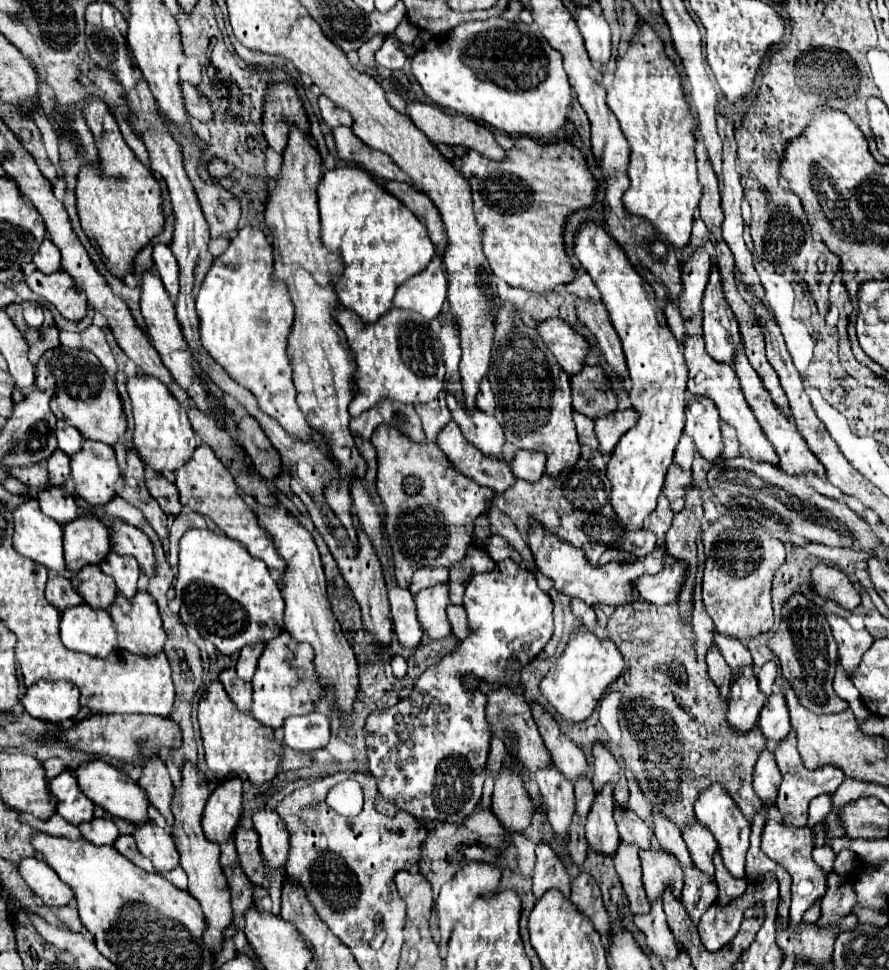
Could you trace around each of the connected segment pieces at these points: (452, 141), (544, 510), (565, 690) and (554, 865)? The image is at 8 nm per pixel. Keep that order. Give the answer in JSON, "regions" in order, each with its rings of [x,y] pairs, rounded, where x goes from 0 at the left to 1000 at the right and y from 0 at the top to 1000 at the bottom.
{"regions":[[[[459,106],[459,121],[468,127],[468,131],[472,135],[479,137],[479,141],[486,145],[486,147],[502,147],[502,149],[522,149],[526,154],[533,154],[542,160],[547,160],[549,164],[556,164],[556,166],[562,166],[569,156],[558,147],[556,143],[556,137],[547,131],[542,131],[540,127],[526,123],[526,121],[517,121],[517,119],[504,119],[499,116],[499,112],[490,110],[490,108],[481,108],[481,106]]],[[[655,471],[643,481],[632,484],[625,494],[621,494],[614,488],[605,498],[583,494],[571,506],[558,510],[553,519],[562,521],[562,525],[576,533],[587,556],[594,554],[596,535],[603,535],[614,543],[614,547],[628,552],[630,556],[641,558],[646,564],[657,566],[659,574],[668,582],[673,580],[675,572],[682,566],[704,566],[722,576],[729,570],[733,570],[733,566],[740,564],[740,554],[736,549],[729,549],[729,545],[718,547],[702,545],[702,541],[697,539],[686,521],[686,496],[682,488],[670,484],[664,475]]],[[[650,648],[641,655],[637,671],[625,679],[623,688],[610,700],[607,710],[612,719],[619,723],[619,727],[623,727],[634,741],[652,745],[666,737],[675,719],[697,698],[700,690],[702,679],[688,659],[675,659],[659,648]]],[[[603,871],[603,896],[601,896],[601,923],[607,927],[616,916],[632,919],[634,925],[641,923],[641,904],[628,884],[628,879],[614,871]]]]}

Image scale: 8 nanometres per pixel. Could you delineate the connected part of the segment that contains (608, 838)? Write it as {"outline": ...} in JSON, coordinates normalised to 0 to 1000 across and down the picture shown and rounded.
{"outline":[[[679,809],[679,813],[675,818],[670,818],[666,834],[659,844],[661,873],[666,873],[679,881],[691,881],[693,873],[697,871],[688,838],[691,838],[688,809]]]}

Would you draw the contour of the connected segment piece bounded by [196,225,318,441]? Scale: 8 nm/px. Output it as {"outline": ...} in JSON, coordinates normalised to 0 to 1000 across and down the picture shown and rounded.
{"outline":[[[277,232],[259,248],[252,263],[243,265],[234,279],[223,306],[220,323],[227,327],[227,358],[250,376],[259,389],[283,403],[292,422],[308,430],[328,453],[353,455],[358,446],[342,434],[342,426],[333,415],[333,399],[328,395],[328,374],[324,368],[324,339],[328,339],[328,308],[319,290],[306,286],[308,267],[306,253],[299,242]]]}

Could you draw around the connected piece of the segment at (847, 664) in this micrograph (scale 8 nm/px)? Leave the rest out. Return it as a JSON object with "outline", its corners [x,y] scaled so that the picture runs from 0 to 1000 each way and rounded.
{"outline":[[[931,634],[931,642],[934,642],[936,655],[938,655],[940,663],[943,663],[943,673],[947,677],[947,688],[956,696],[958,690],[963,690],[963,686],[967,684],[970,673],[979,665],[979,653],[974,648],[961,651],[954,644],[954,640],[943,636],[943,634]]]}

